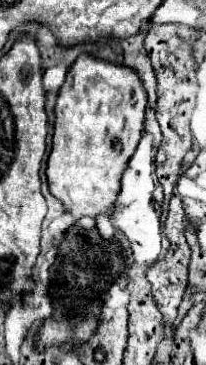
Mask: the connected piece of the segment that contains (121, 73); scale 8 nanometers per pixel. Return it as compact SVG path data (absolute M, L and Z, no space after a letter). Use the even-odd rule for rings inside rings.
M81 54L75 60L75 64L69 68L65 84L59 90L55 104L55 134L53 134L53 146L47 158L45 174L47 174L49 192L59 202L63 202L65 210L75 218L75 222L79 222L83 216L95 220L101 214L111 214L117 202L117 194L121 190L121 176L141 140L145 104L147 104L147 96L143 92L143 84L131 68L115 66L97 60L89 54Z

